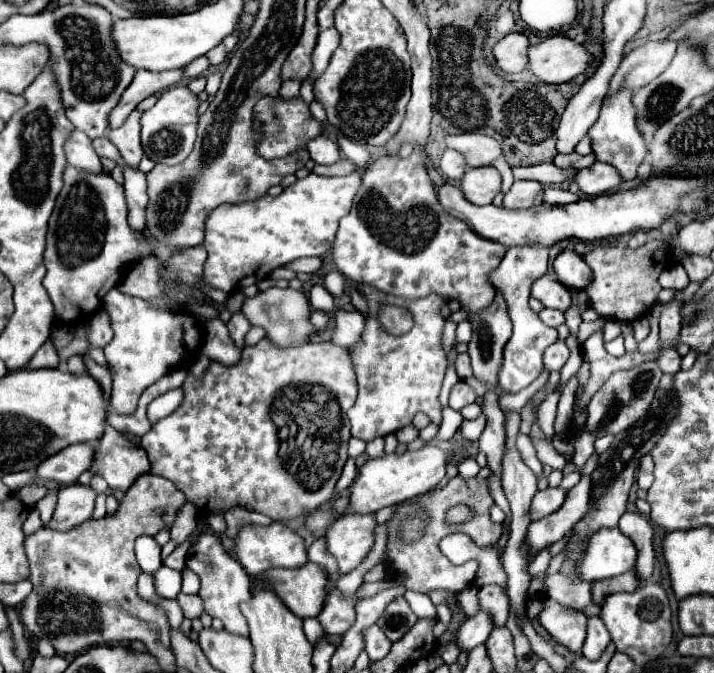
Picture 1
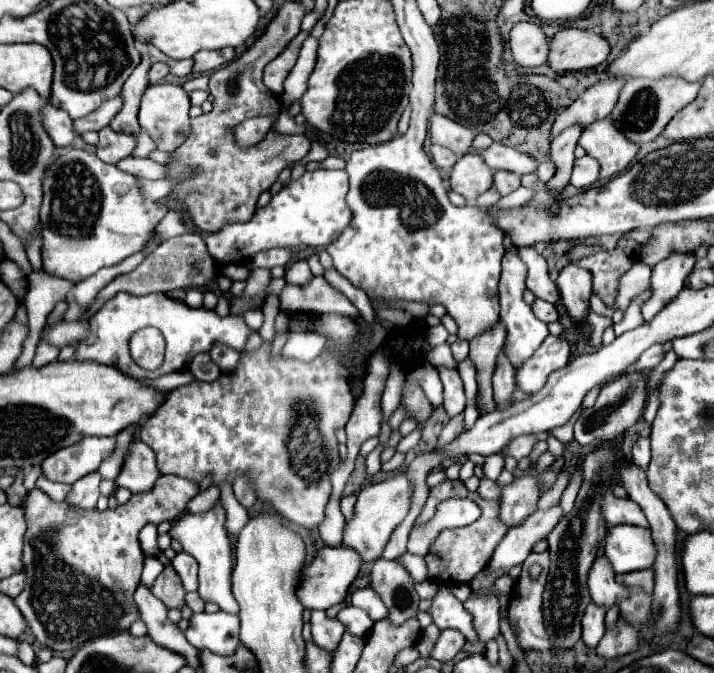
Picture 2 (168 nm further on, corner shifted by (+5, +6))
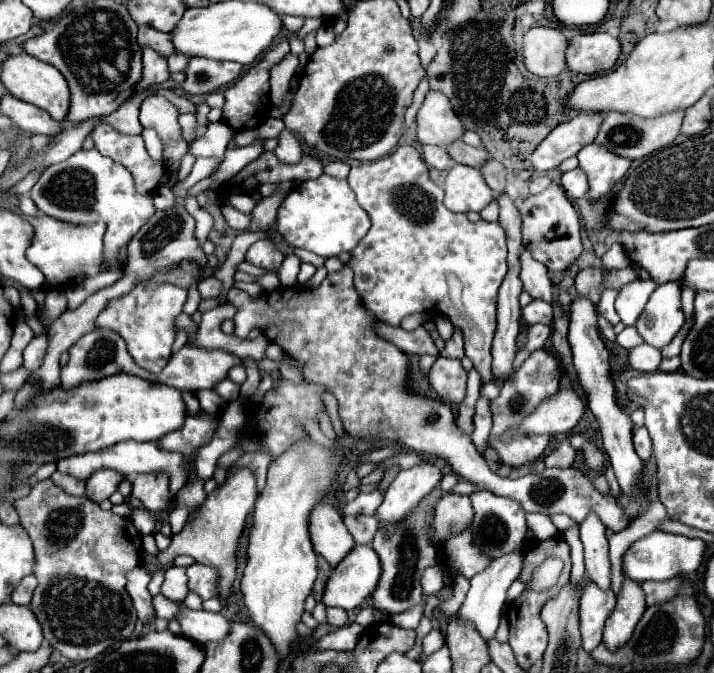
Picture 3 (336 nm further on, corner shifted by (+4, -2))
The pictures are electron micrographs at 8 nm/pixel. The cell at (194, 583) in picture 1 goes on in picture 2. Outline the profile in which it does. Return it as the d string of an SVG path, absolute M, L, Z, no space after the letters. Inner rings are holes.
M181 551L173 559L173 567L175 567L175 571L179 573L179 577L183 581L185 591L197 591L197 569L199 569L197 561L189 553Z

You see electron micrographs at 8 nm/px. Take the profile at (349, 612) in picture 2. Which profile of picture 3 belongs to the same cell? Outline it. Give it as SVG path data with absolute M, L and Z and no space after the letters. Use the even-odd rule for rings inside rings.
M330 607L328 611L328 623L334 625L334 627L344 627L348 625L348 613L344 609L338 609L338 607Z

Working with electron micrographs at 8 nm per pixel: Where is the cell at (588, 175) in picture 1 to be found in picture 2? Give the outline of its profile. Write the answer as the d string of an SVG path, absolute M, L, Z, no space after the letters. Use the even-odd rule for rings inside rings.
M585 155L581 159L575 159L571 185L579 187L579 189L585 189L585 187L591 187L597 181L599 181L599 163L595 163L595 159L591 159L589 155Z

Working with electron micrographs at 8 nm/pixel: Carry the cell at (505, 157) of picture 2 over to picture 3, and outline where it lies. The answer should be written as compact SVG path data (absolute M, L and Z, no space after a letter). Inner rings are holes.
M456 141L456 143L452 143L452 145L448 147L448 155L450 155L456 163L470 165L470 167L482 167L482 165L490 159L488 151L470 147L470 145L466 145L464 141Z

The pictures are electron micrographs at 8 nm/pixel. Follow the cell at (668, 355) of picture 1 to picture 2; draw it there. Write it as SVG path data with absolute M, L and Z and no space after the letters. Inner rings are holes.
M653 345L653 347L649 347L649 349L639 357L637 369L647 369L647 371L651 371L653 367L657 367L657 365L661 363L661 359L663 359L663 349L661 349L661 345Z

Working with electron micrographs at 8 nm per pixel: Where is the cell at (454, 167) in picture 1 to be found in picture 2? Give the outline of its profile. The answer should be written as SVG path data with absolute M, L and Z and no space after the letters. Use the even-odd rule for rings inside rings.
M431 145L431 157L439 169L451 169L453 163L457 161L457 155L451 149L441 145Z

